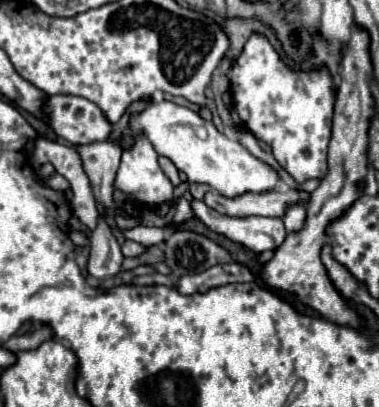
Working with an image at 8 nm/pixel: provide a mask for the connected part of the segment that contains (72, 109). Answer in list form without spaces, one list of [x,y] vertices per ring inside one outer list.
[[[50,96],[50,104],[46,104],[46,112],[50,112],[50,126],[54,132],[74,144],[88,144],[88,142],[102,142],[108,140],[112,134],[112,122],[104,116],[104,112],[90,100],[80,96]]]

